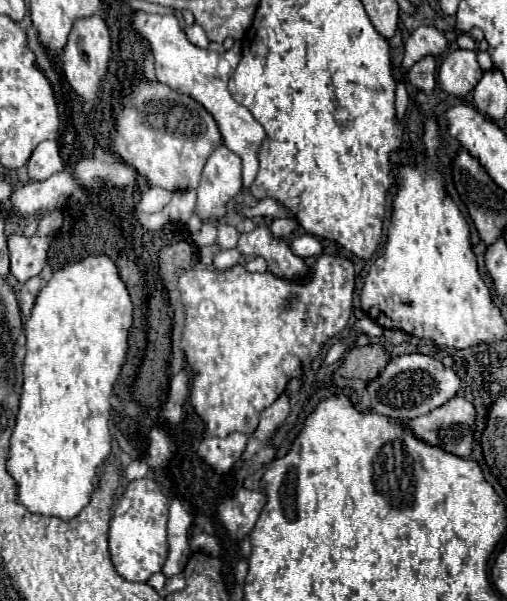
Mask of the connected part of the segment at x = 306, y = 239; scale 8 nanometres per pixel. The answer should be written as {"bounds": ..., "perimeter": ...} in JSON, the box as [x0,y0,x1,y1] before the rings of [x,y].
{"bounds":[290,233,322,257],"perimeter":[[[300,233],[294,241],[292,241],[292,245],[290,245],[292,249],[294,249],[294,253],[298,253],[298,257],[316,257],[316,255],[320,255],[322,253],[322,245],[320,245],[320,241],[314,237],[314,235],[308,235],[308,233]]]}

